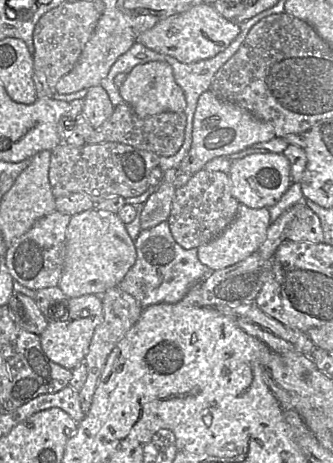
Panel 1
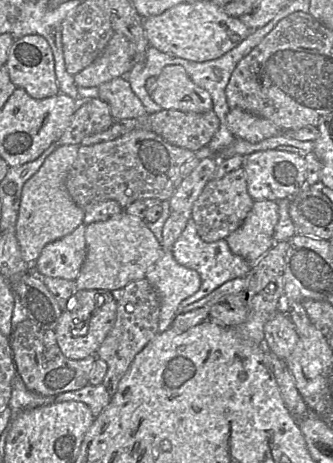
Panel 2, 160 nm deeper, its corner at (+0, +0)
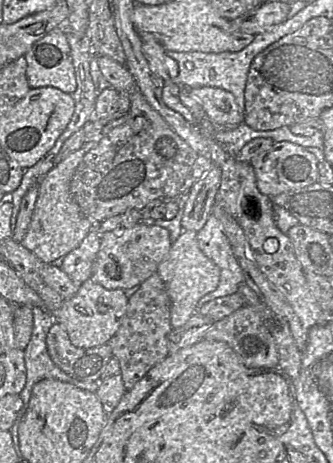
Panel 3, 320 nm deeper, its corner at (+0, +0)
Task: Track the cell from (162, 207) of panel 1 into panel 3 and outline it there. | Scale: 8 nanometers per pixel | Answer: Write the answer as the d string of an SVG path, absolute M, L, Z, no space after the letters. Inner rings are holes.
M183 230L172 243L167 257L159 264L157 273L165 283L171 300L171 326L173 329L183 326L198 311L197 303L206 294L214 291L220 280L220 269L201 251L197 232Z

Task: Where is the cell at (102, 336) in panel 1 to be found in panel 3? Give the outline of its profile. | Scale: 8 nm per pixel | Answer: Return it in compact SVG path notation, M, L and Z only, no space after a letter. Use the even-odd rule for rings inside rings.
M156 271L129 297L122 323L107 342L113 356L120 363L120 374L127 391L131 390L153 366L169 355L168 334L173 329L170 314L171 300L164 281Z

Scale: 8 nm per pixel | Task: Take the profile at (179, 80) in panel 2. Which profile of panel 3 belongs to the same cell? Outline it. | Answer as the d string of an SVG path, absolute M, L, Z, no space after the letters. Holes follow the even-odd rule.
M215 87L184 89L188 89L191 97L200 103L206 116L215 124L243 123L244 110L231 92Z

